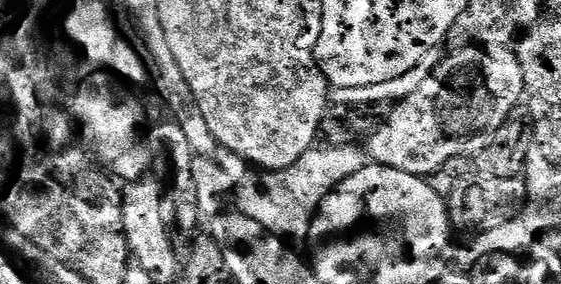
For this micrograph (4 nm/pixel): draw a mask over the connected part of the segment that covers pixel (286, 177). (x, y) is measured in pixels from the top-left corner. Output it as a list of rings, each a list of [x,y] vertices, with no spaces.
[[[315,145],[295,165],[282,171],[250,170],[250,175],[236,186],[236,210],[242,215],[259,221],[270,235],[278,236],[294,244],[310,238],[313,220],[321,202],[331,194],[347,177],[359,173],[359,169],[370,166],[371,156],[364,146],[345,145],[349,147],[321,147]]]

